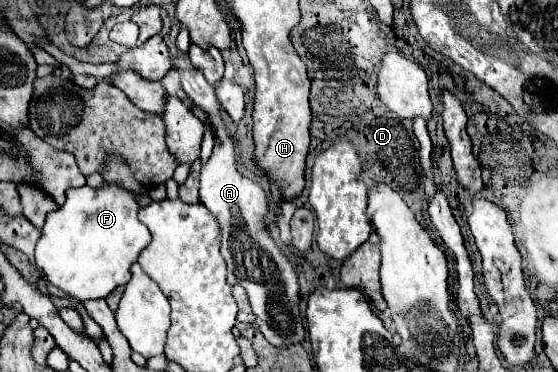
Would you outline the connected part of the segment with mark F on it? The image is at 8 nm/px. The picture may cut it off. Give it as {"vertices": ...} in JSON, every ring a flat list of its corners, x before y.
{"vertices":[[103,184,99,188,83,186,69,188,67,200,55,212,49,212,41,238,35,248,35,262,45,272,47,280,67,292,69,296,85,302,89,298,107,298,117,286,125,286,131,280,131,264,139,252,151,242,149,230,139,222,139,204,131,190,117,184]]}

